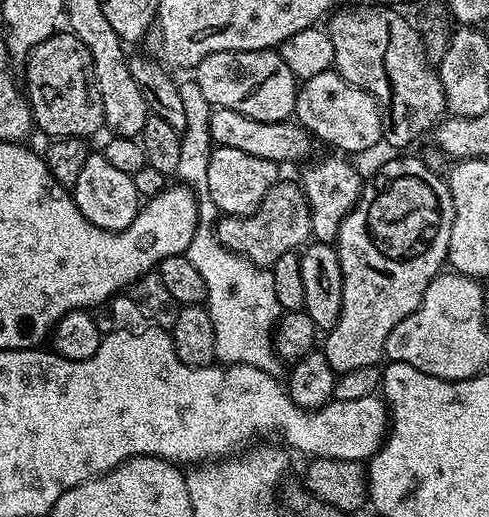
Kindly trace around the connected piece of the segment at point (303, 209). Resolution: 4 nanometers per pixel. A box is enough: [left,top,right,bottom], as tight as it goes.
[214,181,312,269]

